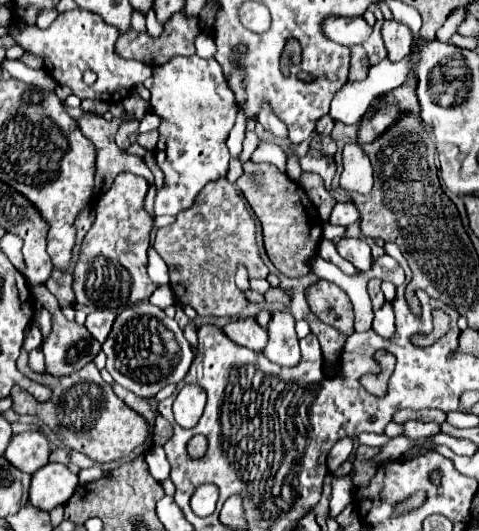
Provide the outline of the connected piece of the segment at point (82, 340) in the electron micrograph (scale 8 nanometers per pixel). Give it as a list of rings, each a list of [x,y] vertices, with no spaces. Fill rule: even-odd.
[[[39,284],[35,288],[31,288],[31,294],[35,296],[35,300],[39,300],[51,314],[53,314],[53,328],[51,334],[43,340],[43,354],[45,354],[45,364],[47,364],[47,372],[51,376],[69,376],[71,372],[77,372],[79,368],[83,368],[85,364],[93,362],[93,358],[97,356],[97,352],[101,350],[101,344],[87,332],[85,326],[79,326],[75,322],[69,322],[61,312],[59,312],[59,304],[55,300],[55,296],[47,290],[45,284]]]

